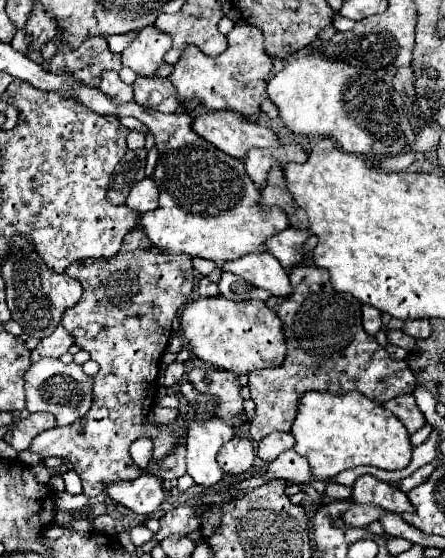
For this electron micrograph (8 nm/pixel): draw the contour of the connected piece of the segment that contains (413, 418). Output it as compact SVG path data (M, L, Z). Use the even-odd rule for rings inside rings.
M411 394L391 398L383 406L389 408L401 422L405 422L405 428L409 430L409 434L417 432L425 424L425 416L419 412L417 402L415 402L415 398Z

